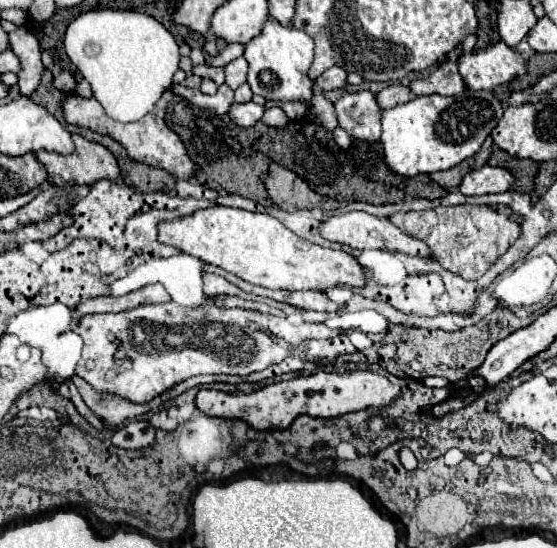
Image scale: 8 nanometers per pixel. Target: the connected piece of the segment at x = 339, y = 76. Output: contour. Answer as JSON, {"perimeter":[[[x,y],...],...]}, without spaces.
{"perimeter":[[[330,67],[326,69],[318,79],[316,87],[322,91],[332,91],[332,89],[342,89],[346,85],[346,71],[342,67]]]}

